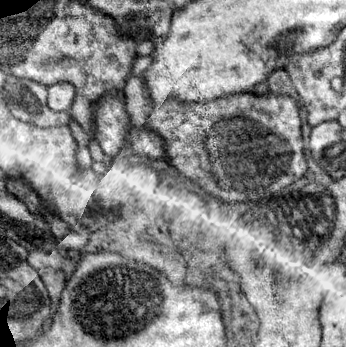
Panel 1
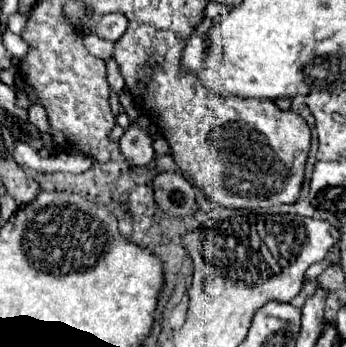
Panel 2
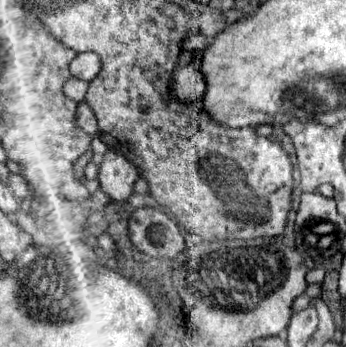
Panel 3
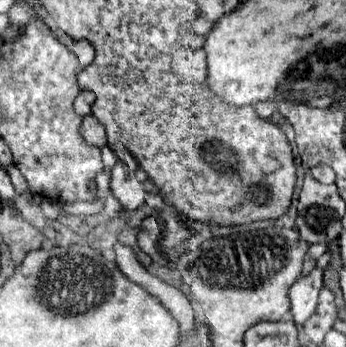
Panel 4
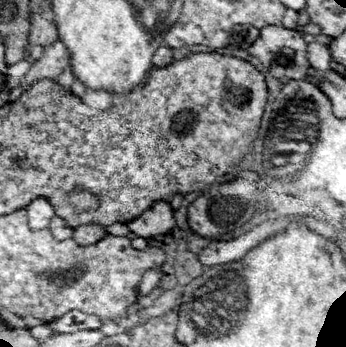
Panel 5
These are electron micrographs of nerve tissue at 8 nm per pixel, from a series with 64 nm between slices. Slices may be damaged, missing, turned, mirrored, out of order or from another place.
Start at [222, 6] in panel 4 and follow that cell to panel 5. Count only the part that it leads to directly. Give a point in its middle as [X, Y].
[55, 60]

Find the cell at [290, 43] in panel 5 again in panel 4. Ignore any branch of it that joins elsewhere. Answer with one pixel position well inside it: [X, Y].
[320, 211]

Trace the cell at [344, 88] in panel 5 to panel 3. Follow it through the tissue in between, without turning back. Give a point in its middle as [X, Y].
[305, 323]

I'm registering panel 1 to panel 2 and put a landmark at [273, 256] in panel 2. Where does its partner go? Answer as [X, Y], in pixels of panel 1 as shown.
[307, 230]

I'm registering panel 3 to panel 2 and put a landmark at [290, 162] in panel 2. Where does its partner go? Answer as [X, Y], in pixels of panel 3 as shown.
[270, 194]

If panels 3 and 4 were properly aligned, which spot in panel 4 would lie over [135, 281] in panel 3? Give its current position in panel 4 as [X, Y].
[149, 290]

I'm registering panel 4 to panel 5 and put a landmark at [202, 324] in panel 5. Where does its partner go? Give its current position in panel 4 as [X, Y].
[54, 272]

